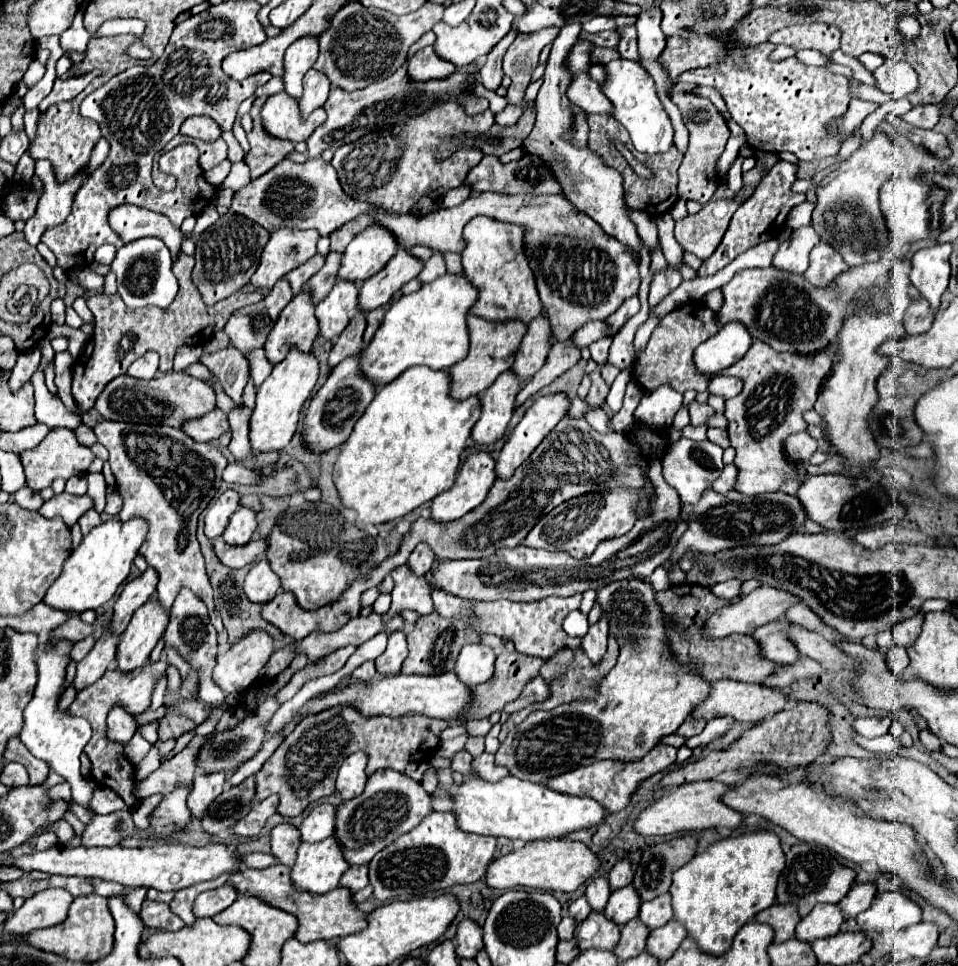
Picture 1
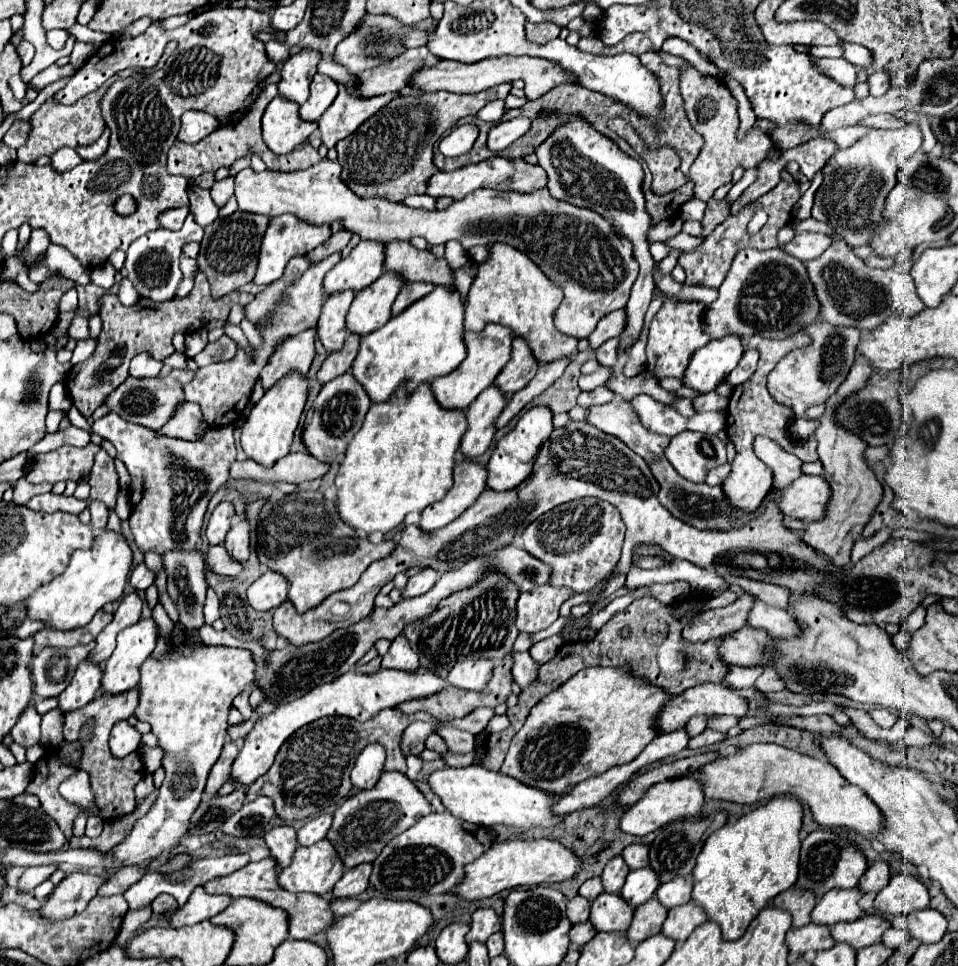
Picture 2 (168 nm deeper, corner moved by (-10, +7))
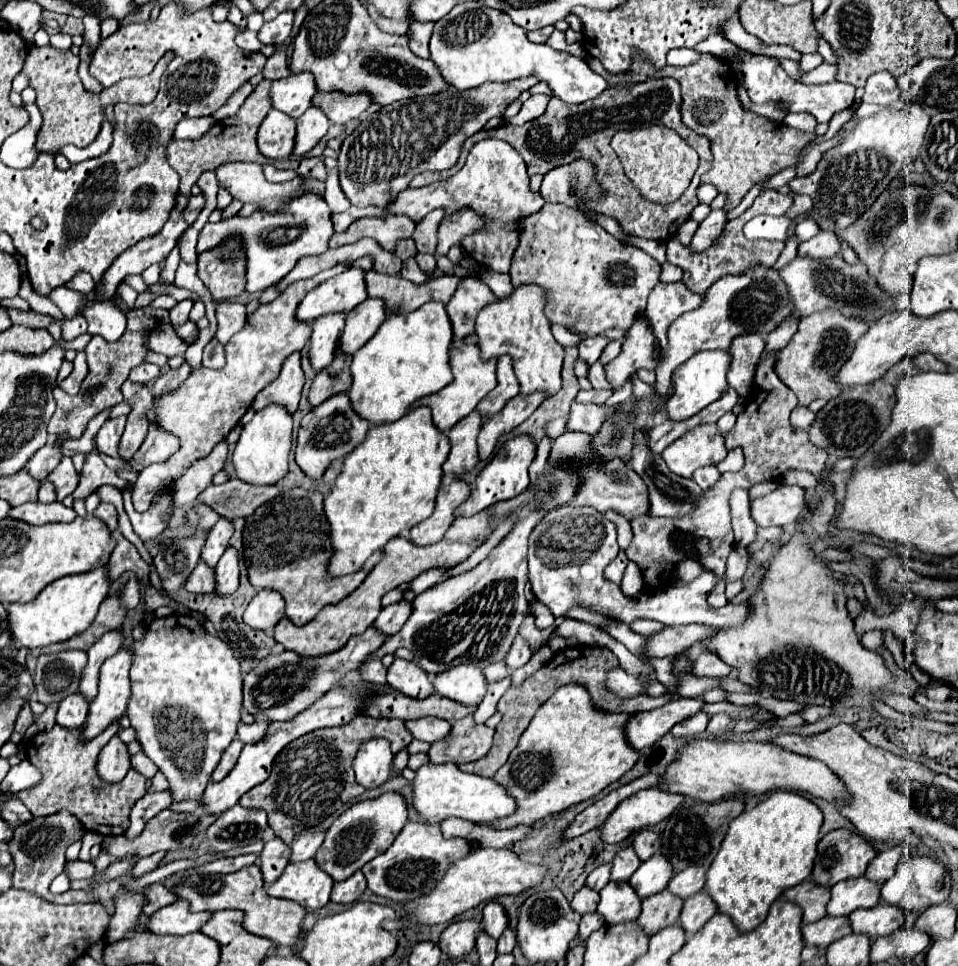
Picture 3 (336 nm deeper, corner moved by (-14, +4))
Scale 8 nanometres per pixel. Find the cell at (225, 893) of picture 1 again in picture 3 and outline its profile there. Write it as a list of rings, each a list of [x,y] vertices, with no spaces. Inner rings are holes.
[[[177,899],[173,905],[161,907],[155,911],[145,929],[155,935],[187,935],[199,931],[199,927],[211,917],[211,913],[191,913],[187,911],[187,903]]]

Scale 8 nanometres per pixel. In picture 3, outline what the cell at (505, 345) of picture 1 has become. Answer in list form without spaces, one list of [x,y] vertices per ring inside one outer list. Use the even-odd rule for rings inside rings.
[[[463,341],[455,343],[449,351],[449,365],[453,371],[453,381],[447,387],[443,387],[443,391],[437,391],[435,395],[427,395],[427,397],[419,399],[413,405],[413,409],[421,407],[421,405],[429,407],[435,427],[439,431],[451,429],[457,421],[467,417],[491,389],[495,389],[495,363],[497,363],[495,359],[491,363],[483,363],[479,359],[479,347],[477,345],[469,345]]]

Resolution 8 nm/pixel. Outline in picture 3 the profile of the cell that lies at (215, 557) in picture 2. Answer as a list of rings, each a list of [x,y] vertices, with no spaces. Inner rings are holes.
[[[203,561],[197,563],[193,573],[185,581],[185,591],[189,593],[213,593],[215,591],[215,573]]]

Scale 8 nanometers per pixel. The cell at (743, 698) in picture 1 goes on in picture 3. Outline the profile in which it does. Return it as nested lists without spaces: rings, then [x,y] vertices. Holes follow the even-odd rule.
[[[677,697],[663,707],[657,707],[657,709],[645,711],[645,713],[635,713],[625,723],[625,729],[623,729],[625,739],[627,739],[629,747],[633,747],[635,751],[651,747],[675,723],[679,723],[687,715],[693,715],[693,713],[701,711],[701,707],[703,707],[701,699]]]

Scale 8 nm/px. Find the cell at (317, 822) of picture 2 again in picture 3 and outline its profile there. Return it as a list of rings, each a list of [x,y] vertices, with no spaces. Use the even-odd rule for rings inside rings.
[[[307,829],[307,831],[299,833],[293,839],[293,843],[291,843],[291,857],[289,857],[289,861],[297,863],[297,861],[311,859],[317,853],[317,849],[321,847],[323,837],[325,837],[325,833],[321,833],[317,829]]]

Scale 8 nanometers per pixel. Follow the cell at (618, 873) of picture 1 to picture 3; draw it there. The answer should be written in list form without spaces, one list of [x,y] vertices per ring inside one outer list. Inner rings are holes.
[[[643,829],[637,833],[637,837],[633,839],[633,849],[641,861],[647,861],[653,853],[659,851],[659,847],[661,847],[659,839],[661,839],[659,833],[655,833],[651,829]]]

